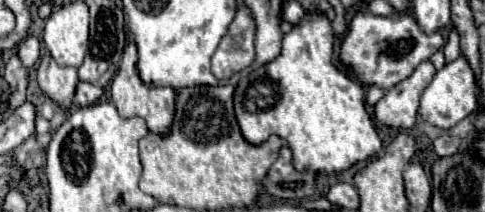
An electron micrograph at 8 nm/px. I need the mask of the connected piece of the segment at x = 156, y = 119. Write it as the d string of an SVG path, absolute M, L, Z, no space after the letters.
M130 40L126 44L126 50L122 54L122 60L120 60L120 66L118 66L118 72L110 84L110 94L112 94L112 102L114 106L118 108L120 116L122 118L130 118L130 116L140 116L146 120L148 124L148 130L152 132L168 132L170 128L170 122L174 118L174 98L176 98L176 92L170 90L170 86L150 86L146 82L142 82L140 74L138 74L138 68L136 68L136 62L138 62L138 54L136 54L136 46L134 42Z

